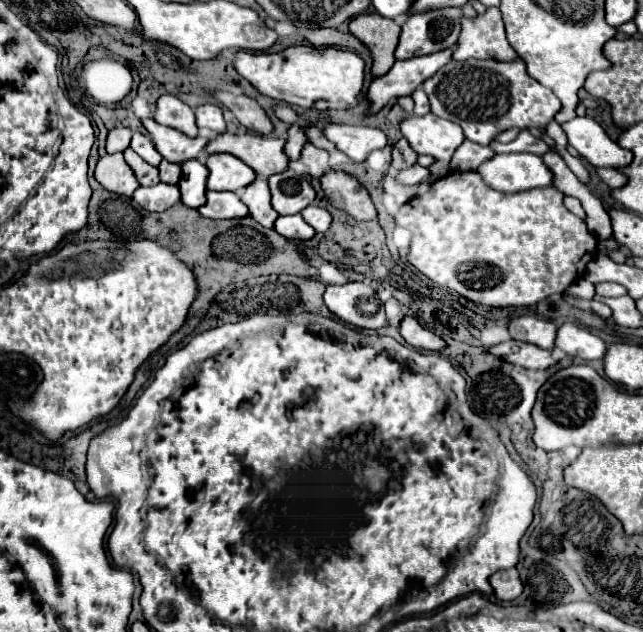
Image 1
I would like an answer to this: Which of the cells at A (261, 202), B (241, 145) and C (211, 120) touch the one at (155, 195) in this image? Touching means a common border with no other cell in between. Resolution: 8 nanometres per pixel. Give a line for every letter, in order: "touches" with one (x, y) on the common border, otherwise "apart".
A: apart
B: apart
C: apart

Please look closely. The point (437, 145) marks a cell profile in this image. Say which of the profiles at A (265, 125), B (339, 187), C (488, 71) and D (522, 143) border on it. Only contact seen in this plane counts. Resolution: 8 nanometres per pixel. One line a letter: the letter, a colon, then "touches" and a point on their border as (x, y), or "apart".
A: apart
B: apart
C: touches (445, 119)
D: apart

